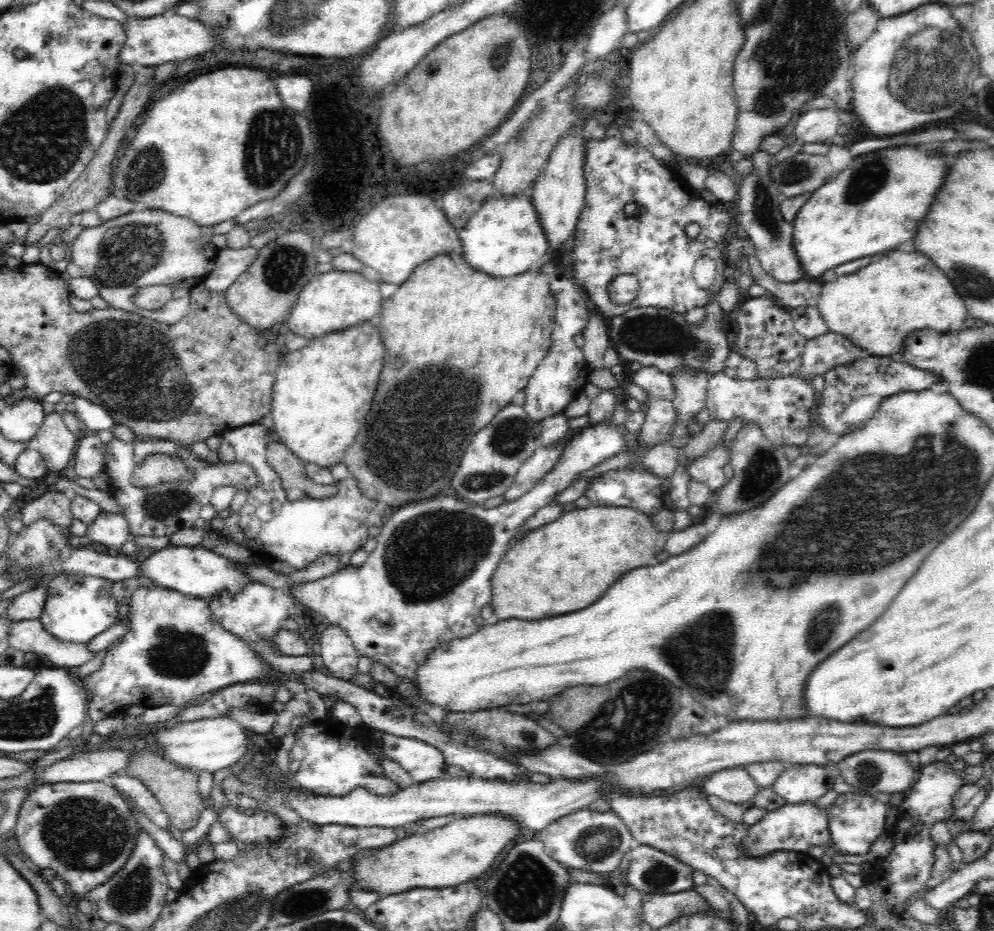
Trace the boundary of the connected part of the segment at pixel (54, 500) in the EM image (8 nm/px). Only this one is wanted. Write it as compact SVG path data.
M51 489L46 494L38 498L29 499L27 497L22 499L22 507L20 510L21 521L23 528L28 528L31 524L34 524L36 520L46 520L48 524L63 528L65 536L75 536L72 532L73 512L71 511L71 495L69 493L63 493L55 489Z

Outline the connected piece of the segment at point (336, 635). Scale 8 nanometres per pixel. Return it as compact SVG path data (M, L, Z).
M329 626L320 638L318 668L334 678L350 682L358 674L359 654L342 629Z

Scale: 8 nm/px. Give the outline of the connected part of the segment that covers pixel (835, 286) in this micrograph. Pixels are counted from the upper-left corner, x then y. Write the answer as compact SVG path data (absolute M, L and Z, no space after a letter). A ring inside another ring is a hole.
M892 252L878 262L872 262L870 266L858 270L849 275L836 277L821 288L821 295L817 309L824 319L827 330L847 338L854 347L865 350L870 356L892 356L902 354L904 342L908 334L914 330L932 328L940 333L958 332L966 318L964 302L958 298L954 286L950 280L922 254L904 254L904 252Z

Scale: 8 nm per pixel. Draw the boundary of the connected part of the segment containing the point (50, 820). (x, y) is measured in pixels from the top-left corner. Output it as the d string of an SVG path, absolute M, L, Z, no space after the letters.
M57 782L38 784L23 800L19 813L17 814L17 823L13 831L15 835L15 845L19 850L24 852L24 855L28 858L28 862L38 871L44 870L44 868L53 868L56 870L56 877L61 878L65 883L68 892L76 894L76 896L86 896L92 888L102 884L117 868L120 868L124 861L127 860L128 854L130 854L134 840L136 840L136 834L138 834L137 828L140 827L136 822L130 811L129 801L114 787L107 782Z

